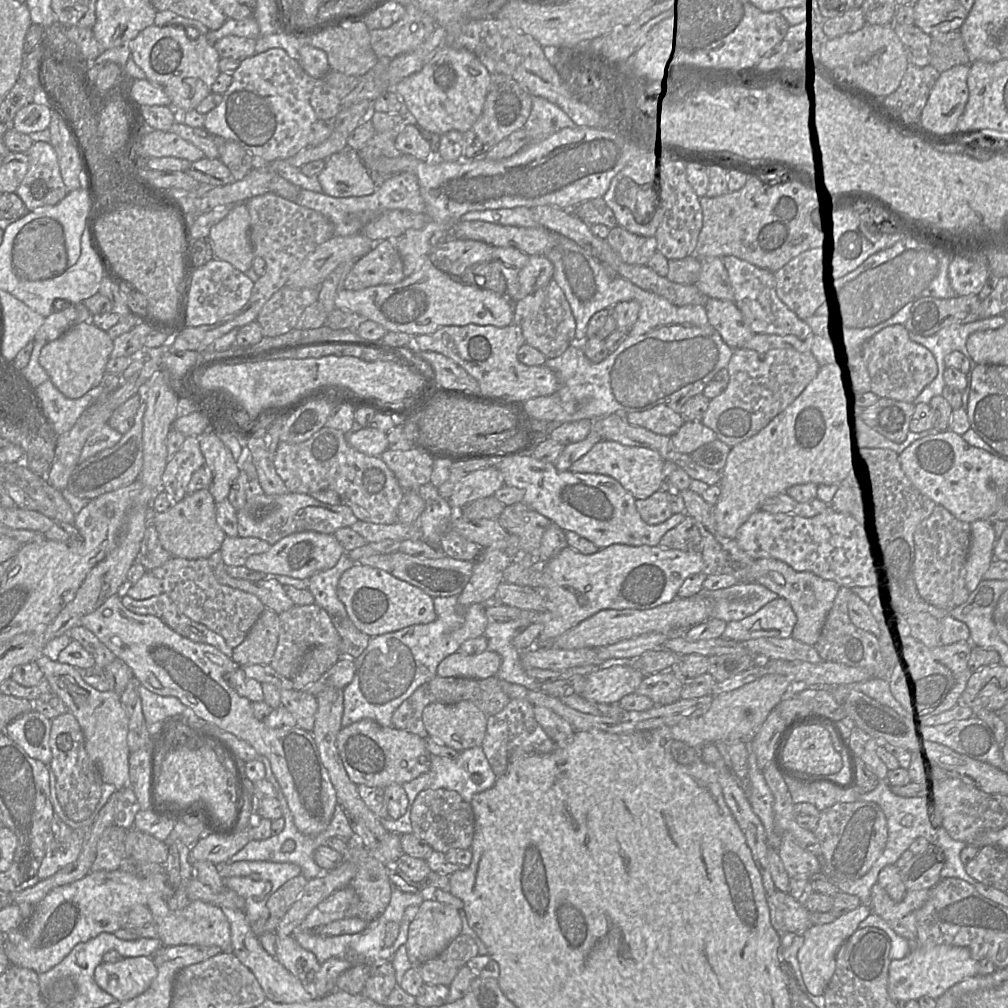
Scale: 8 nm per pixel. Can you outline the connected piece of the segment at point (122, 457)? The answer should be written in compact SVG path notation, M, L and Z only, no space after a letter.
M143 397L143 403L140 405L140 407L138 408L138 410L136 412L136 415L134 418L134 423L133 423L133 426L130 428L130 430L128 432L126 432L125 434L123 434L120 441L116 445L114 445L113 447L104 449L104 450L100 451L99 453L91 456L90 458L86 459L85 461L78 463L75 466L74 470L72 471L72 473L69 477L66 489L69 490L73 495L77 496L78 498L91 500L96 497L99 497L102 494L112 492L112 491L117 490L119 488L128 486L132 482L134 482L136 479L138 479L140 472L142 470L142 466L143 466L143 440L142 440L142 437L143 437L143 417L144 417L145 411L146 411L146 404L144 402L144 397Z

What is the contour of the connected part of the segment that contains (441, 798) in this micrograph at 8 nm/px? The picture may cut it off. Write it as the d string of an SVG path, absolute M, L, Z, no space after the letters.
M444 788L421 791L411 809L412 833L426 841L434 851L447 853L451 849L471 847L475 818L471 804L456 791Z

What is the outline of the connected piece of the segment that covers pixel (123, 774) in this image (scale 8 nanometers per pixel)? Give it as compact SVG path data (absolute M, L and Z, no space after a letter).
M41 655L37 665L48 680L54 692L68 707L68 712L77 719L83 736L88 756L100 771L103 783L113 784L117 790L128 784L129 748L127 743L128 719L122 707L120 696L113 691L98 691L88 685L77 668L53 661Z

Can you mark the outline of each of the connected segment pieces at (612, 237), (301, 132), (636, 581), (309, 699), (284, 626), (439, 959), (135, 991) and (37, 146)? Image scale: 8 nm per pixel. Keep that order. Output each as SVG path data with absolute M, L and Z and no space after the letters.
M620 226L610 230L606 241L628 264L647 265L647 262L657 252L654 237L639 236Z
M273 48L242 60L232 77L220 104L205 115L203 128L208 133L239 144L259 164L285 160L308 147L312 125L318 120L310 105L317 79L310 77L298 61L289 57L283 49Z
M613 544L606 548L599 549L598 552L591 554L591 555L584 555L580 553L579 551L568 546L564 548L561 552L559 552L556 556L554 556L552 559L550 559L548 562L542 564L541 571L542 571L542 593L547 599L547 610L543 611L544 629L537 638L537 645L549 644L556 637L562 635L566 631L577 626L579 623L583 622L587 618L591 617L592 615L604 609L646 610L646 609L655 608L664 603L668 603L677 597L677 591L686 578L688 578L689 576L693 574L704 572L704 562L698 550L697 551L682 551L678 549L661 548L659 545L657 546L647 546L647 545L629 546L629 545Z
M280 689L280 700L295 718L297 727L308 732L313 730L318 708L315 696L301 690Z
M316 604L306 606L294 605L291 609L278 615L280 632L274 656L269 663L280 675L292 679L299 670L304 654L318 645L338 647L340 636L332 623L332 617Z
M461 933L435 958L414 966L420 970L424 984L449 986L460 969L466 965L470 959L479 955L478 950L478 945L475 941L470 936Z
M123 957L114 963L100 963L94 970L93 978L95 983L103 991L113 996L115 1000L127 1001L145 992L157 976L157 973L158 970L152 957Z
M34 142L26 152L28 171L16 190L28 211L55 205L66 195L57 154L49 142Z

